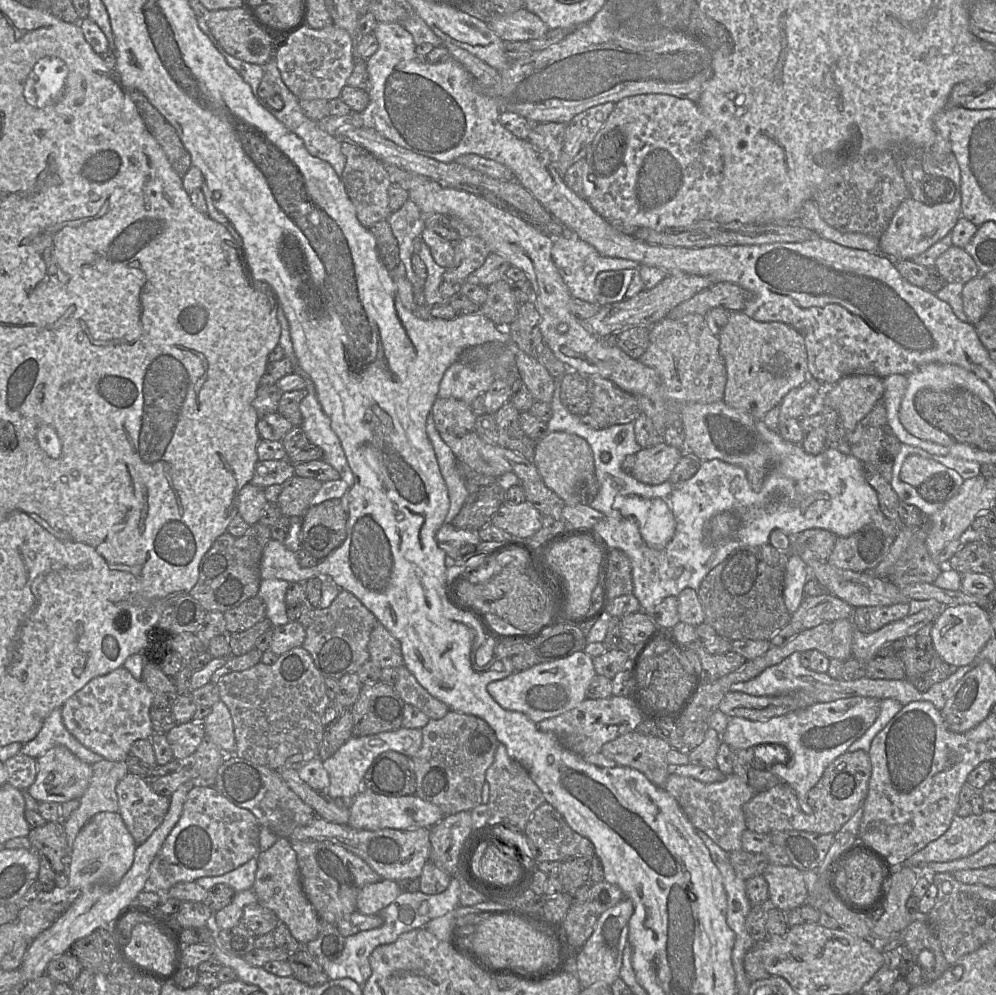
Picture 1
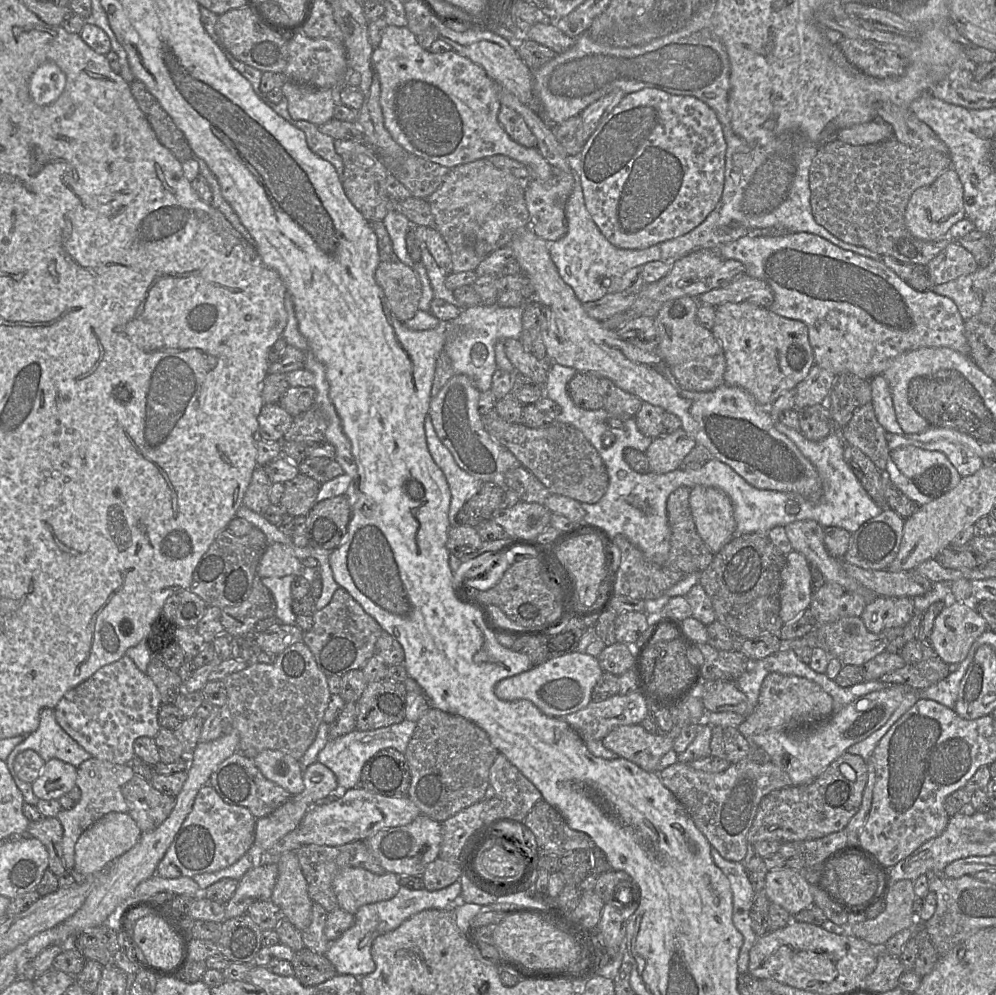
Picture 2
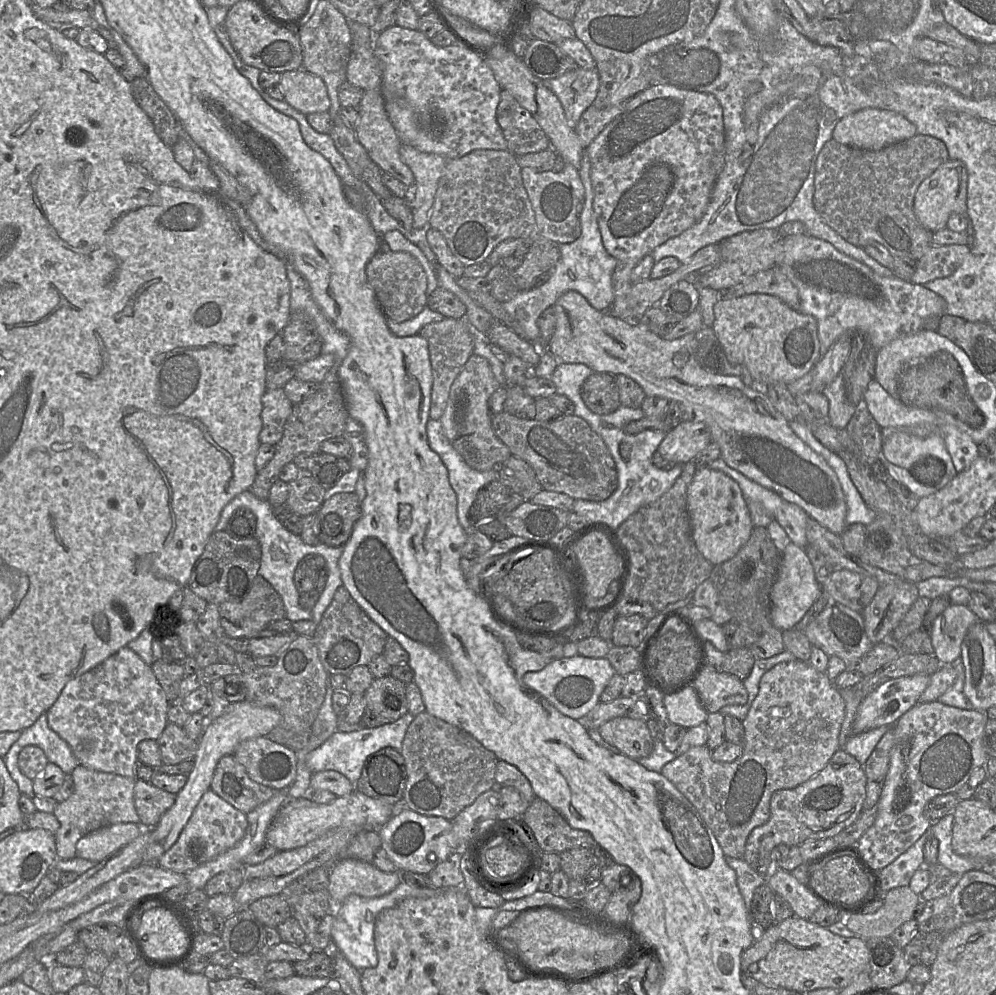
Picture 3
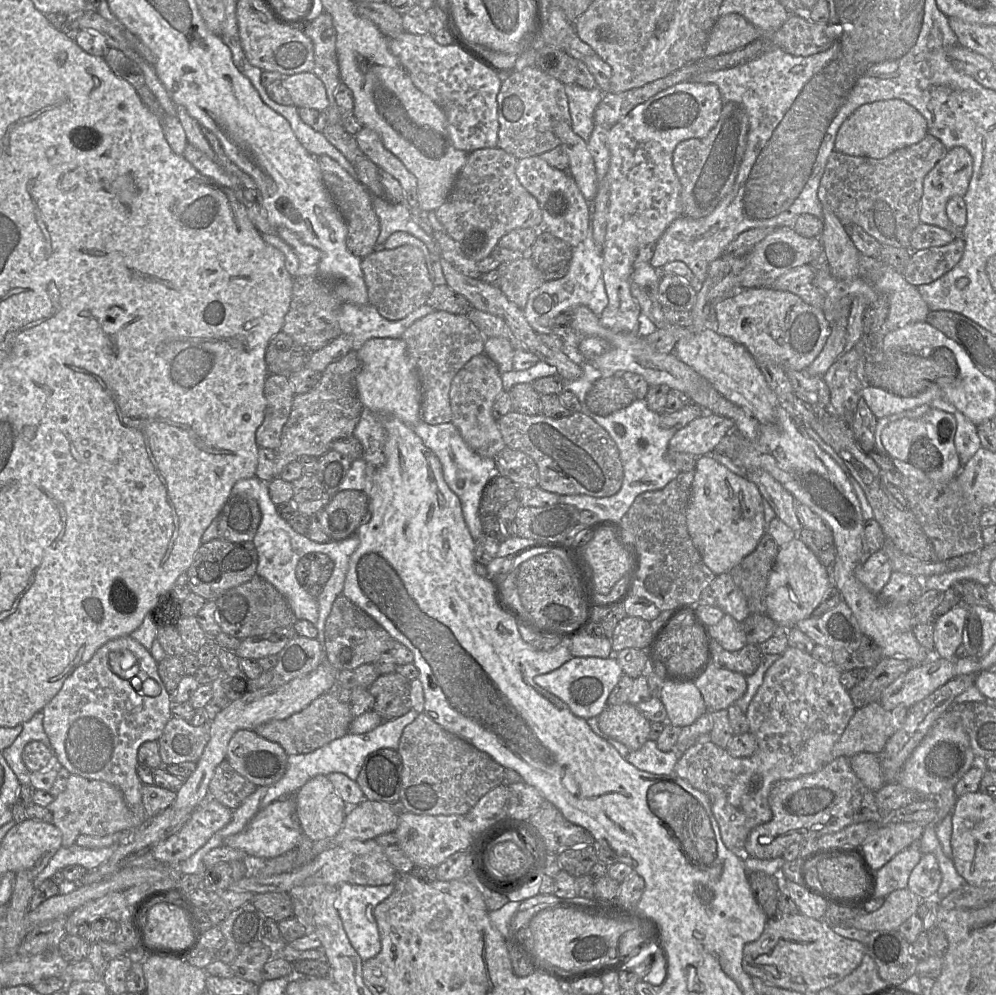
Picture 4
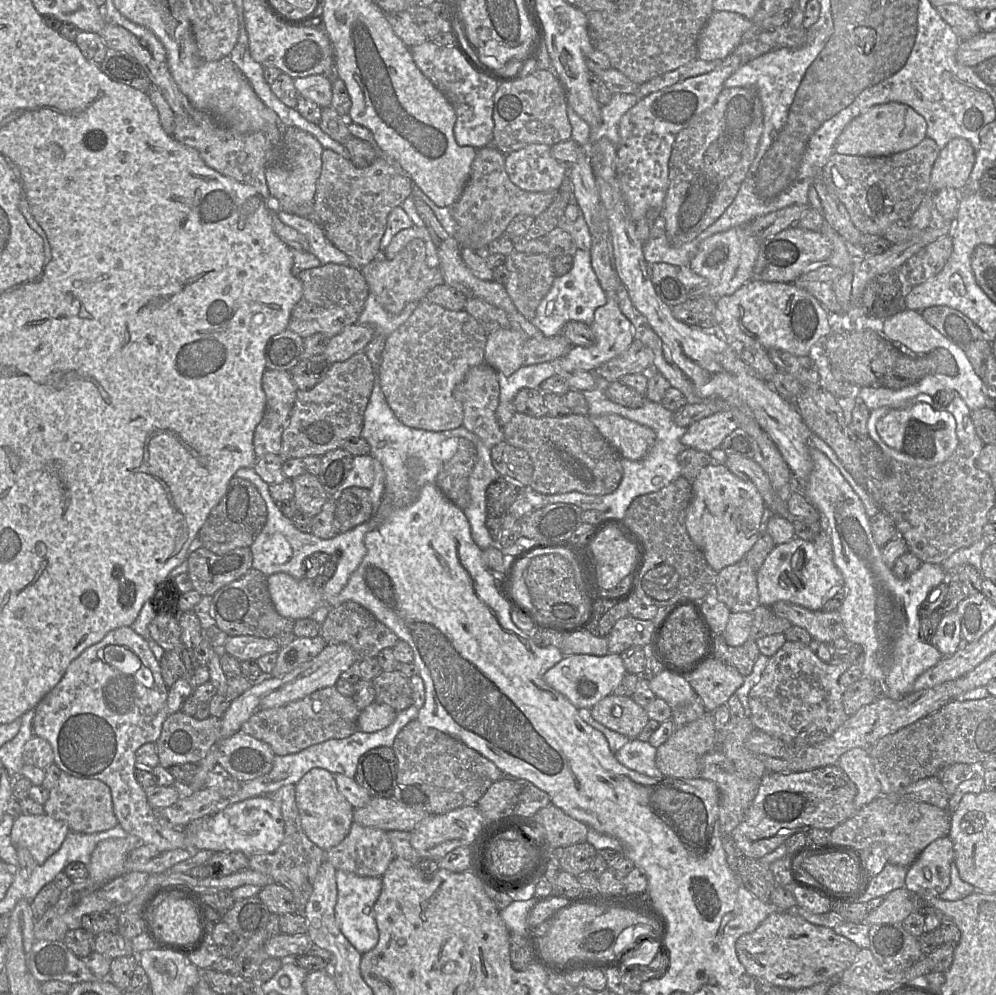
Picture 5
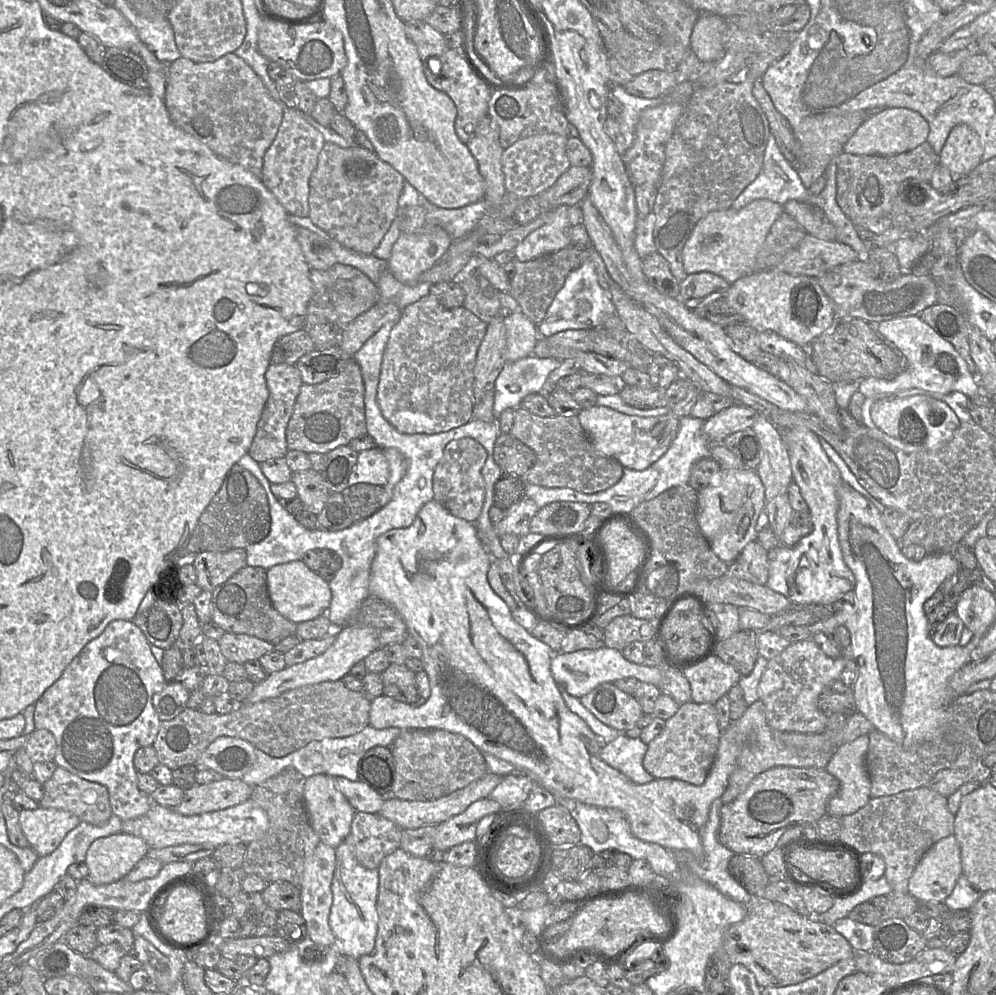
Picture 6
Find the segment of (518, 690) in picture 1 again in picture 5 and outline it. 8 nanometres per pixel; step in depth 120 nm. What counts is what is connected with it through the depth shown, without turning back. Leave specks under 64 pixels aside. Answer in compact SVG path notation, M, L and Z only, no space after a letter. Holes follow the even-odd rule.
M607 653L603 656L573 654L565 656L543 675L543 680L564 695L576 708L592 708L602 698L613 693L627 673L619 654Z

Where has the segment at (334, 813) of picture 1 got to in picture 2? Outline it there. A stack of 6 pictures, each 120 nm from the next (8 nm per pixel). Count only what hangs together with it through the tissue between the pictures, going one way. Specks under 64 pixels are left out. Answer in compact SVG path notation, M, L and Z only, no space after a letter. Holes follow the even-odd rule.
M263 750L253 761L261 773L270 781L286 789L291 795L304 789L303 771L300 761L278 750Z

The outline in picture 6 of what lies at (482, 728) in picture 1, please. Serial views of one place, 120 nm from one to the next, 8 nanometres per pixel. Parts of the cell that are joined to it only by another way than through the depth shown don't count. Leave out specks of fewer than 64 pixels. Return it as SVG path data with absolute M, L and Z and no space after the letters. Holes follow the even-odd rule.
M407 729L391 745L395 761L392 795L407 801L431 801L462 789L489 770L483 753L465 736L440 729Z

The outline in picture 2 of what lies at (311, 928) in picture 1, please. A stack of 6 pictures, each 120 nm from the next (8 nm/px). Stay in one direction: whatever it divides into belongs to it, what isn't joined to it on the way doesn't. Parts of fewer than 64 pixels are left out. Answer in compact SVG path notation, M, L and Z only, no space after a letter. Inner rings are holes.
M288 851L276 859L278 878L270 900L301 932L311 923L313 901L309 897L307 882L296 851Z

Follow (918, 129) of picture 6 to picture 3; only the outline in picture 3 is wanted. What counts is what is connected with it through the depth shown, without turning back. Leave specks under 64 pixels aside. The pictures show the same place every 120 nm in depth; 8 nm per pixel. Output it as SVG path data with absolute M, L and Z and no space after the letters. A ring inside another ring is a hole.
M866 108L842 118L833 130L832 138L850 147L879 151L889 145L905 141L916 134L916 126L903 115L891 110Z

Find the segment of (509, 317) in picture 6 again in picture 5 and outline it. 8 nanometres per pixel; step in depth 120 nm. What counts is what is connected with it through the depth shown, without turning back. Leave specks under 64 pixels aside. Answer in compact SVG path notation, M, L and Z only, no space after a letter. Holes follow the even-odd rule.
M516 327L497 330L487 337L485 363L510 376L523 366L522 348L526 336Z

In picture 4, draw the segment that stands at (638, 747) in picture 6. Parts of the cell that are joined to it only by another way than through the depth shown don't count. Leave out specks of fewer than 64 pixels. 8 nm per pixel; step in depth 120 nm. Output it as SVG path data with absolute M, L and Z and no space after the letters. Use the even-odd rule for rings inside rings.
M647 740L638 750L630 751L626 760L637 769L656 775L671 775L679 759L677 750L663 752L658 749L656 741Z

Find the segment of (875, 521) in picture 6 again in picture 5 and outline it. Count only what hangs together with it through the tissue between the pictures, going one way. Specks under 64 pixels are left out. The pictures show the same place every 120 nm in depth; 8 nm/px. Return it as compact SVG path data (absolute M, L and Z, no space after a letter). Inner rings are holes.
M810 446L812 471L802 493L814 505L820 515L825 515L830 528L833 561L840 571L847 595L838 609L845 630L845 637L850 643L859 644L863 648L864 659L861 664L862 678L871 679L881 686L882 696L900 700L912 692L916 679L927 669L936 665L944 656L931 643L920 638L920 617L918 607L924 601L929 591L948 579L940 564L922 563L907 579L897 578L892 568L889 568L879 547L872 536L870 518L864 505L839 469L820 450Z

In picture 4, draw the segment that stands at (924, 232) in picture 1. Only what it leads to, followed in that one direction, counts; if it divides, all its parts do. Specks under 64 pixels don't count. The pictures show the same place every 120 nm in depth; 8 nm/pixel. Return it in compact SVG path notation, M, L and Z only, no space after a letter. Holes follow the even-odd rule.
M954 147L947 151L945 156L936 163L924 178L923 194L921 197L919 219L921 223L934 225L957 234L957 229L951 224L946 204L954 196L963 197L967 192L973 172L973 159L964 147Z

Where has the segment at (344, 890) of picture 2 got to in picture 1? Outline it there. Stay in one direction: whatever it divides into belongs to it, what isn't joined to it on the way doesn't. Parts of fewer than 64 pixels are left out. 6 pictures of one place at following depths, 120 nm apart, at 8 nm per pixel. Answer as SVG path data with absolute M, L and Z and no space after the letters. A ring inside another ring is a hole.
M381 879L365 885L357 897L357 911L365 915L378 914L400 894L396 881Z

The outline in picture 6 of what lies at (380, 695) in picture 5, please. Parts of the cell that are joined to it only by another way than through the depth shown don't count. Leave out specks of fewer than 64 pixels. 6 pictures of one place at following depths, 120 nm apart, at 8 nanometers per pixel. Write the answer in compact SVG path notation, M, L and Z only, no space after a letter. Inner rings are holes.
M391 664L380 675L383 683L383 695L406 704L414 704L420 698L416 673L405 664Z

